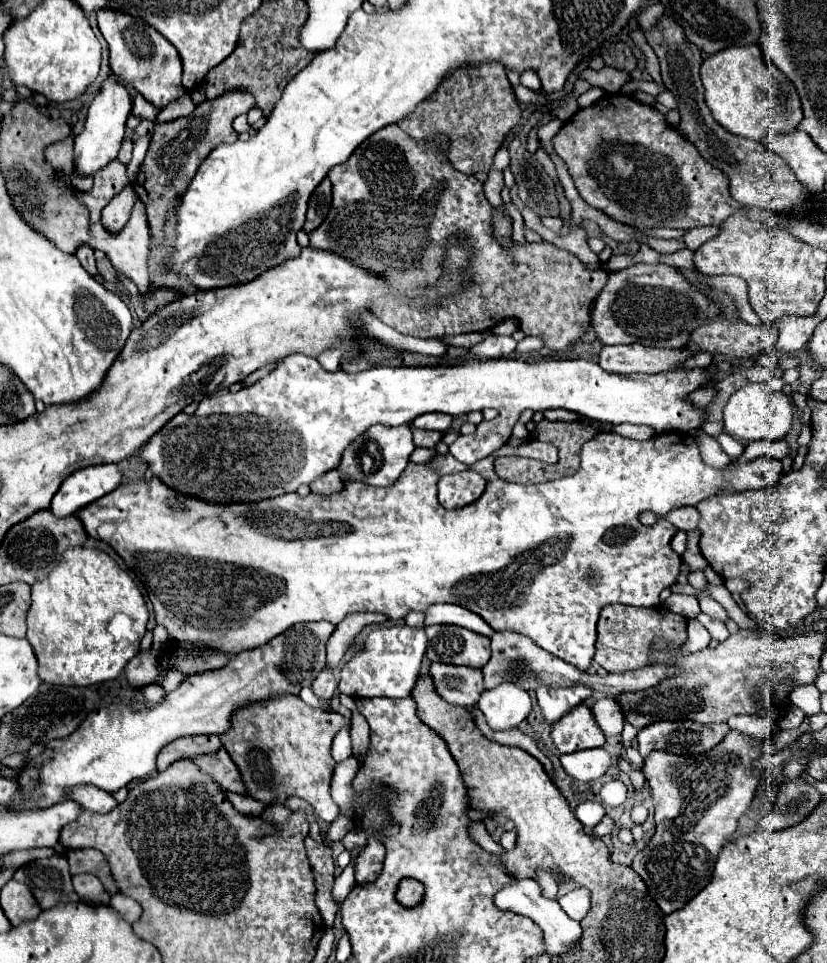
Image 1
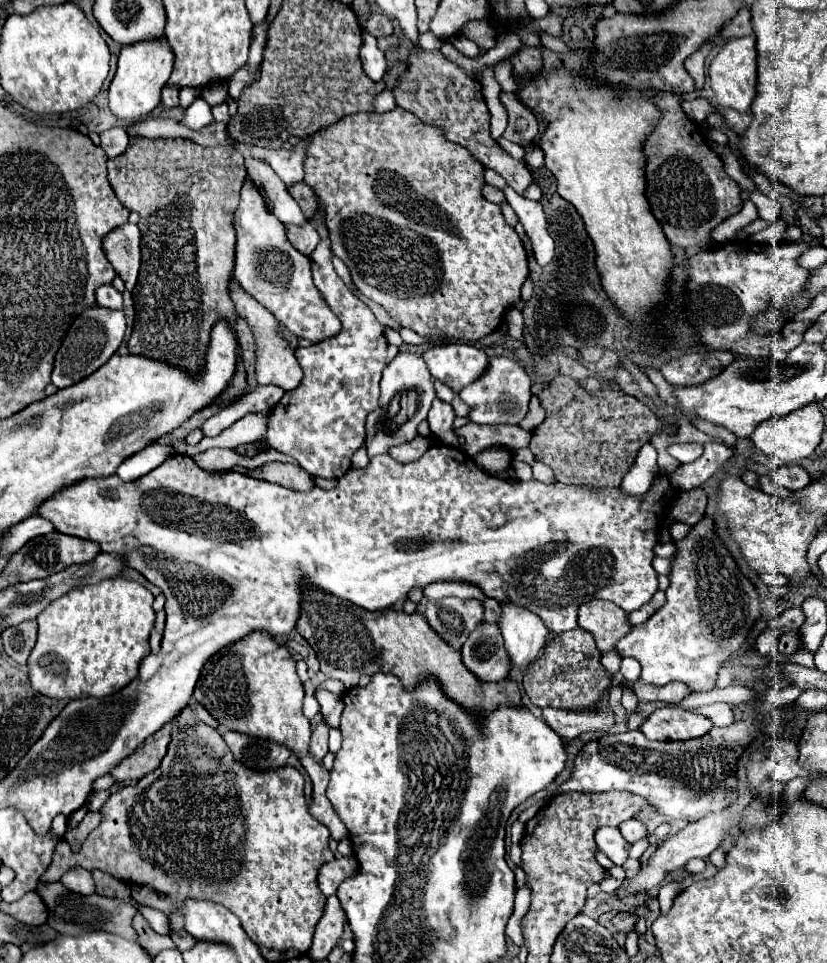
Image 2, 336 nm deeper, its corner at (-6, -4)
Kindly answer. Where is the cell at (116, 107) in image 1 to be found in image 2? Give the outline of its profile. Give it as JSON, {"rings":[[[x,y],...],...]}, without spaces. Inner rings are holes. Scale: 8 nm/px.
{"rings":[[[166,37],[124,45],[118,57],[116,75],[108,91],[110,111],[116,115],[116,119],[124,125],[146,119],[148,113],[160,103],[160,91],[172,73],[172,67],[174,67],[174,51]]]}

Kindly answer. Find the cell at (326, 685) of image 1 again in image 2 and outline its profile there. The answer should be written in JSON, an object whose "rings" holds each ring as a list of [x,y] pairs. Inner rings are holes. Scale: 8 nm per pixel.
{"rings":[[[320,723],[314,733],[312,733],[312,743],[310,743],[310,753],[316,761],[322,761],[322,757],[328,753],[328,725]]]}

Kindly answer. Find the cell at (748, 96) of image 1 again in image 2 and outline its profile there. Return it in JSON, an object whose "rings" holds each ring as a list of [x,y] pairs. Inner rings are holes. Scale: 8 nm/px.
{"rings":[[[746,35],[746,37],[730,39],[714,57],[710,65],[710,83],[716,93],[718,105],[736,109],[740,113],[750,113],[750,105],[756,93],[754,91],[756,87],[756,49],[754,47],[756,47],[754,35]]]}

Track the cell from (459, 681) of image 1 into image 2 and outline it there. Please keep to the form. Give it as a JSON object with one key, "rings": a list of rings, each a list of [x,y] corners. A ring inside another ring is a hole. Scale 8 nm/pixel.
{"rings":[[[482,621],[464,643],[462,661],[482,681],[506,679],[512,663],[504,649],[500,627]]]}

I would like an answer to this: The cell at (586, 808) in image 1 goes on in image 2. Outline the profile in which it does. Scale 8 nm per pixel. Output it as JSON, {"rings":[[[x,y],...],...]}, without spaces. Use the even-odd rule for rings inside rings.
{"rings":[[[602,827],[596,833],[596,843],[602,853],[608,855],[616,865],[624,865],[628,859],[628,841],[622,837],[618,827]]]}

